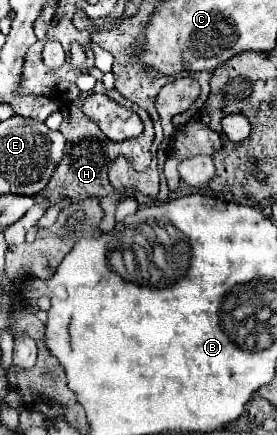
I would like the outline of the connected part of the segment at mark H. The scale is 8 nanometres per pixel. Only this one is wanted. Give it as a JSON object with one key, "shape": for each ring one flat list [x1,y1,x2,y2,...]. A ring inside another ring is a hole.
{"shape":[[71,101,71,103,61,107,63,123,61,123,59,131,67,139,65,153,63,153,63,159,59,161,59,165,57,165,57,169,55,169,55,173,53,173,49,185,47,185,47,189,45,189,45,193,35,195,35,201,45,201,49,207,53,207,61,199,67,199,71,203,79,203,85,197,99,197,101,205,105,209,105,225,113,225,111,221,115,221,113,213,115,213,117,197,113,197,113,191,111,191,111,185,109,185,109,179,107,179,107,171,109,171,109,167,113,165,113,161,117,157,125,157,125,159,131,161,131,165,137,171,145,171,149,167,149,163,151,163,149,145,153,143,153,139,133,137,133,139,127,139,125,143,111,143,93,121,83,117,81,103,83,101]]}

